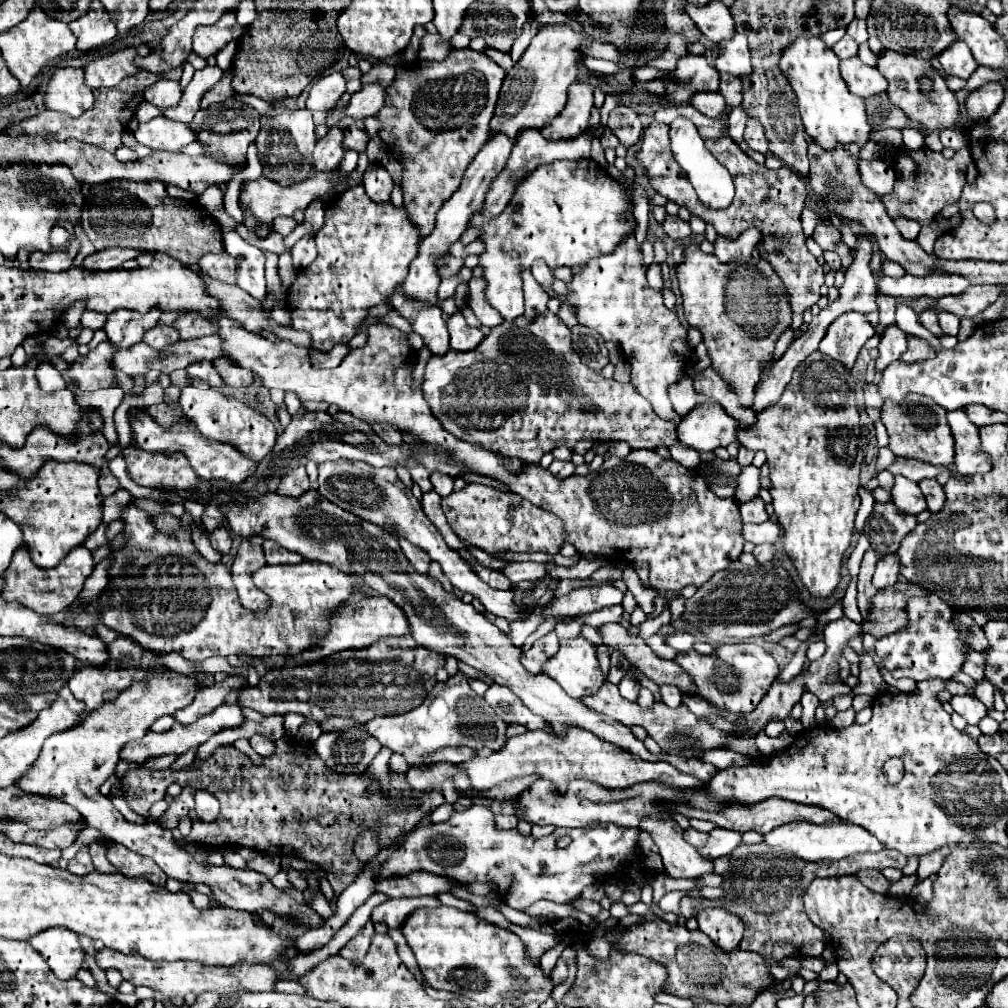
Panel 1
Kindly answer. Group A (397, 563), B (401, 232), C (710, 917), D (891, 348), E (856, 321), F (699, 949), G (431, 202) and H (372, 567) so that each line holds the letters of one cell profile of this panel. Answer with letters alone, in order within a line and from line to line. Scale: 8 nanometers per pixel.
A H
B
C
D
E
F
G

